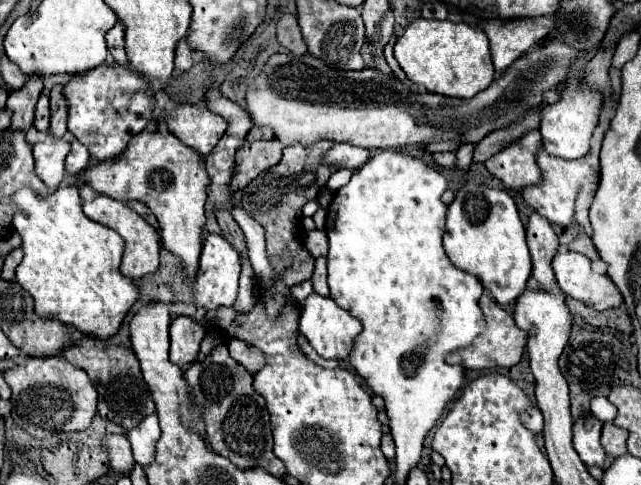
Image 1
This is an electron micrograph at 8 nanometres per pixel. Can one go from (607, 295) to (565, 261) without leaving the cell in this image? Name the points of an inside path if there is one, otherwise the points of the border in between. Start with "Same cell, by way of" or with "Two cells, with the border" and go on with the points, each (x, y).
Same cell, by way of (577, 271)

